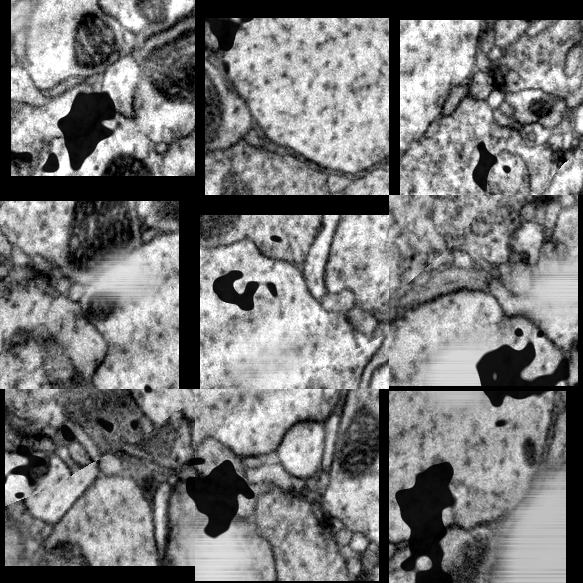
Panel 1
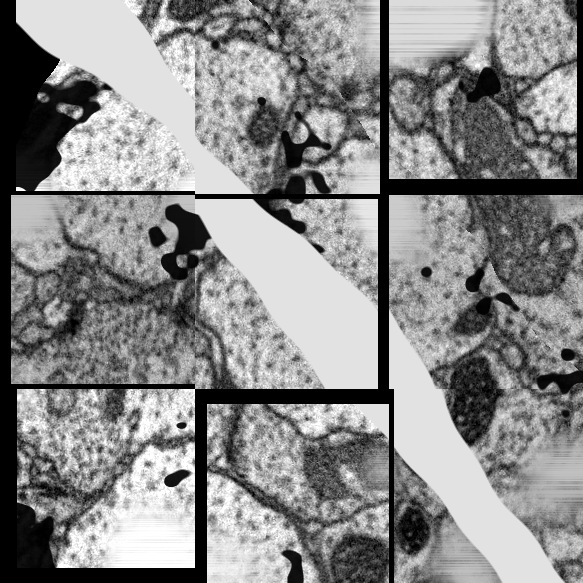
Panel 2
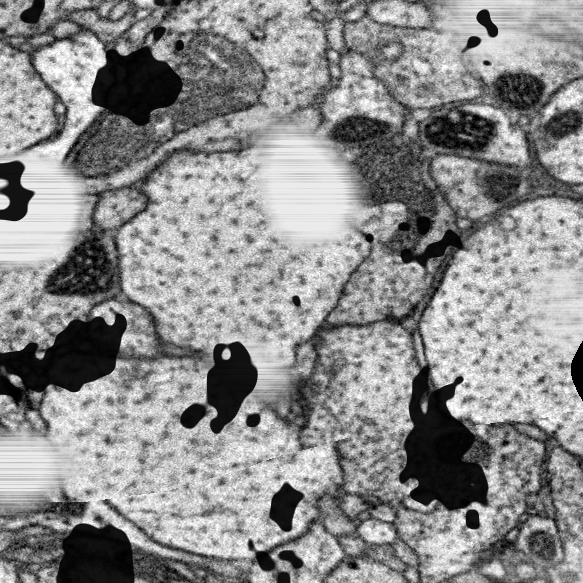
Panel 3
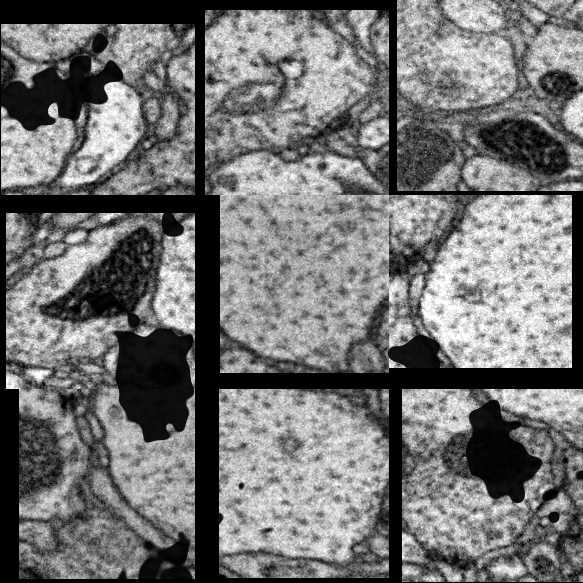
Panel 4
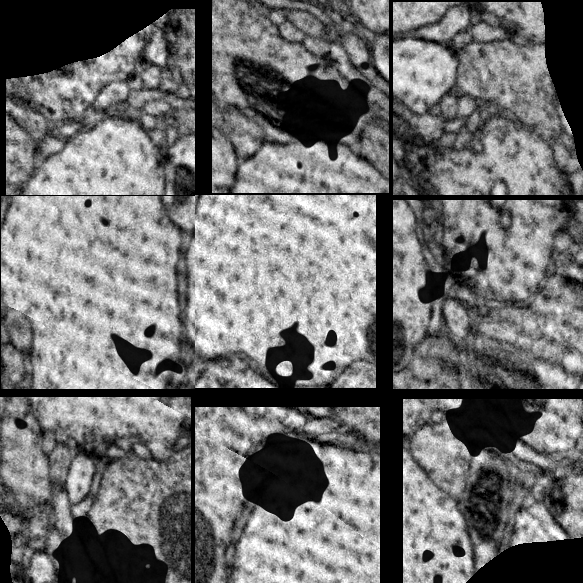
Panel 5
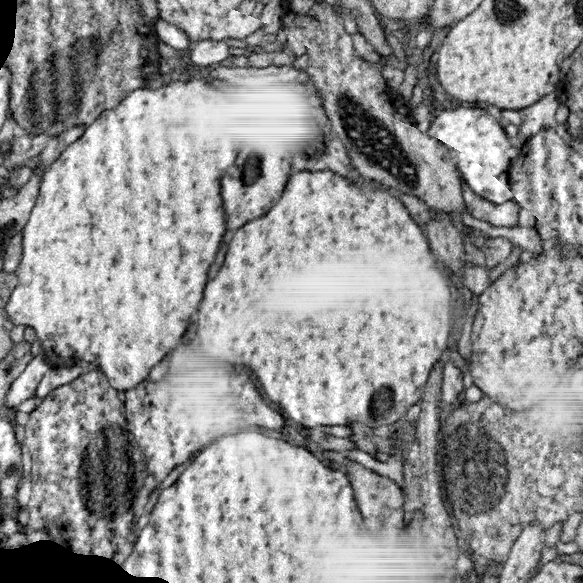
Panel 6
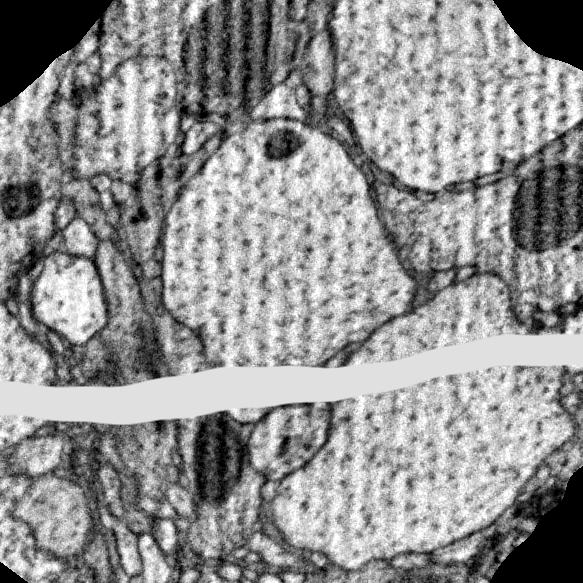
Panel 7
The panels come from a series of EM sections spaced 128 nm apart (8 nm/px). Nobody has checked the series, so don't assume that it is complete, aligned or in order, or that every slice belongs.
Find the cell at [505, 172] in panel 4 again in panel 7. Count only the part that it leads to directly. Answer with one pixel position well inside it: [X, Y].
[318, 64]

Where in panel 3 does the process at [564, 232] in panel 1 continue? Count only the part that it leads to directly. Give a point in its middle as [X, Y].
[355, 575]

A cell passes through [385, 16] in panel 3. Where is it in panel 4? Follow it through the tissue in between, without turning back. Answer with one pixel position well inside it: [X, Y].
[474, 13]

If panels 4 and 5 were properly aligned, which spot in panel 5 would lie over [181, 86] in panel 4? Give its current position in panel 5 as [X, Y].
[476, 118]

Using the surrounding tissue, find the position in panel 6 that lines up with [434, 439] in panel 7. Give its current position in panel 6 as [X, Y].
[117, 249]

